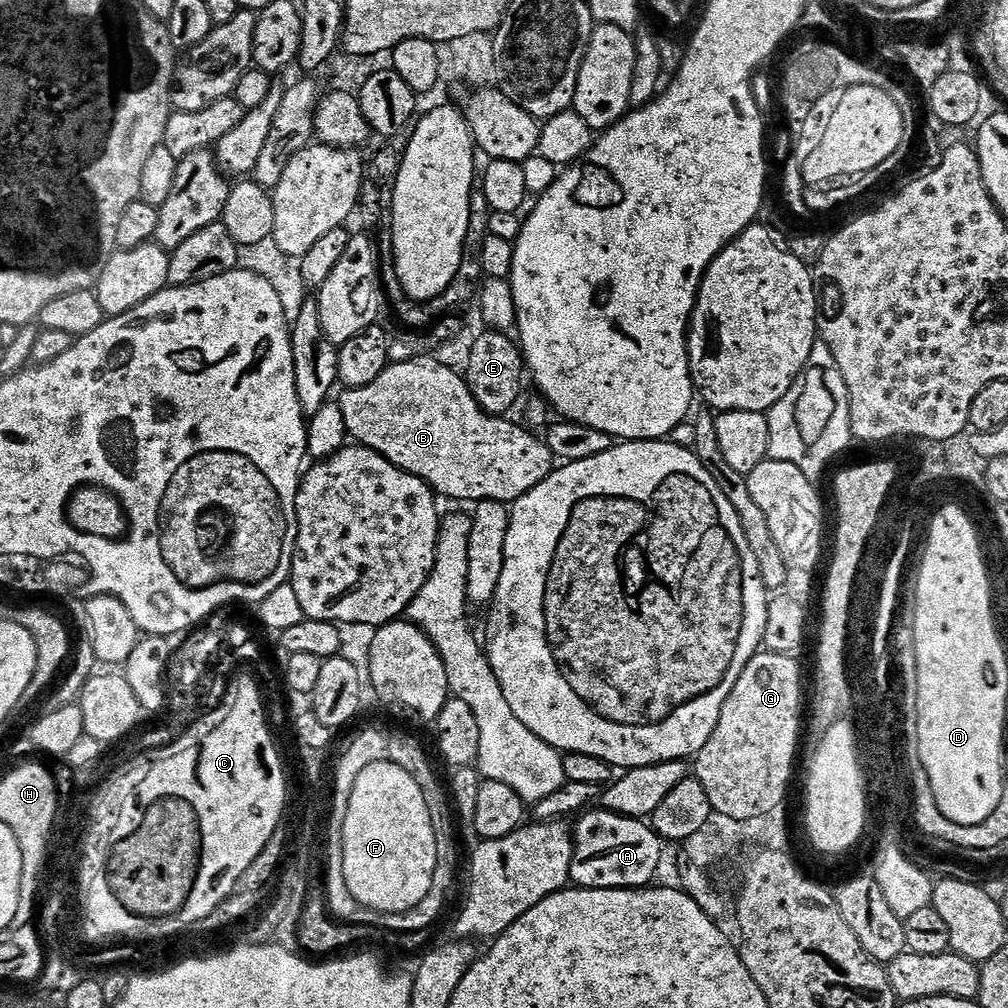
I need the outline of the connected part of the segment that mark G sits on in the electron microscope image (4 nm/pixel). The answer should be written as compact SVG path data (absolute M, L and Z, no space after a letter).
M761 650L746 667L739 669L738 675L735 677L734 690L730 690L730 694L722 706L722 714L718 718L716 729L710 734L710 742L706 742L706 746L702 746L702 750L694 757L695 779L700 780L702 786L706 786L706 794L710 798L713 813L724 814L738 820L762 818L763 815L777 811L781 807L780 803L787 798L788 783L792 780L792 767L796 764L796 747L800 744L800 664L796 660L798 659L795 655Z

